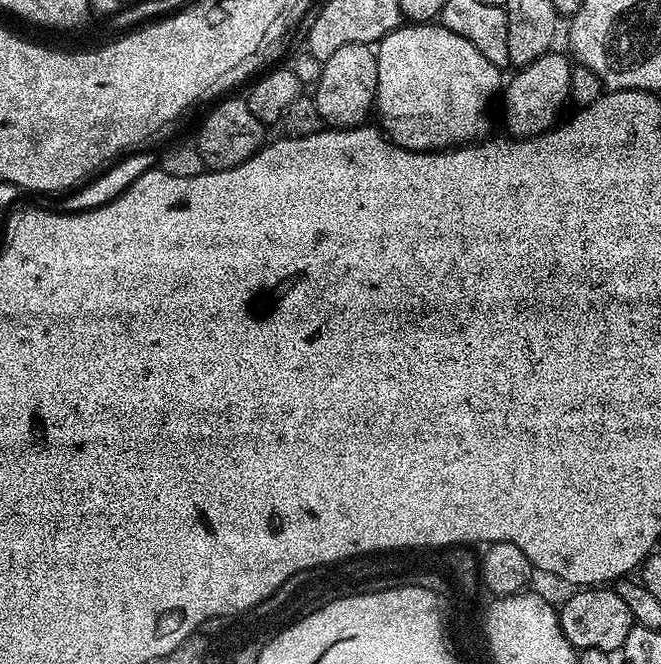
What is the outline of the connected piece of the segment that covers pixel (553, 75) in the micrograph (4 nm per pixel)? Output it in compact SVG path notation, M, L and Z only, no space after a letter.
M553 50L542 54L542 58L534 58L534 62L517 67L512 76L512 81L505 83L502 88L502 100L504 96L504 124L509 133L516 138L541 136L561 119L560 111L568 100L570 90L570 78L572 77L573 61L567 55L563 56L559 50Z

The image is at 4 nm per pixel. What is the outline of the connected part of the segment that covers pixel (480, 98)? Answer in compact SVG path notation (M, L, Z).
M408 22L403 26L388 32L381 40L378 41L378 47L375 49L376 61L378 62L378 86L376 87L376 103L374 105L375 115L380 115L378 121L379 127L385 136L392 140L398 146L402 146L406 150L414 150L415 152L439 152L445 148L459 148L461 144L470 144L479 141L481 138L487 137L488 132L488 107L492 104L492 99L497 99L498 93L502 88L501 69L495 68L490 62L486 62L486 58L482 58L482 54L478 54L478 50L474 50L474 46L470 46L470 42L466 42L466 38L462 38L458 34L454 34L450 30L446 30L436 22Z

